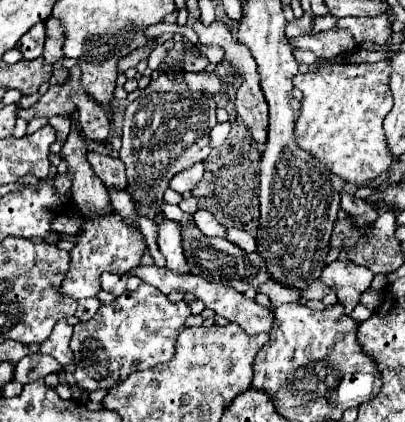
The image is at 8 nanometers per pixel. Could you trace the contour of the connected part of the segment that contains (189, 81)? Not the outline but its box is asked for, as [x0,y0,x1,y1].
[184,71,224,95]

